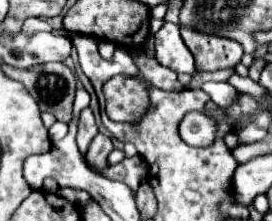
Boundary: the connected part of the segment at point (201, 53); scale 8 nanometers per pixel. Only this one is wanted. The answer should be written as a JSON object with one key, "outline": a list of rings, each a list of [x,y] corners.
{"outline":[[[181,27],[181,37],[187,49],[195,57],[197,71],[217,71],[217,69],[235,69],[243,57],[243,47],[231,39],[201,35],[189,27]]]}

